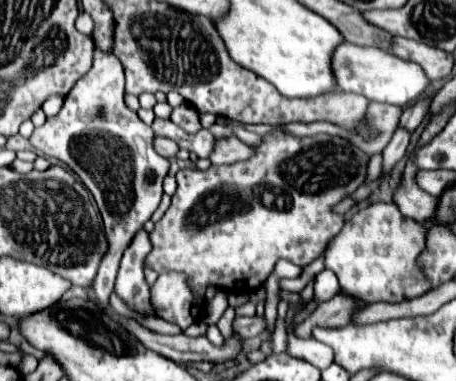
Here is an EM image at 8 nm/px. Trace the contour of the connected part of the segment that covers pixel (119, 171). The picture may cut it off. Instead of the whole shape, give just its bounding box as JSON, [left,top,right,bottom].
[29,50,169,306]

